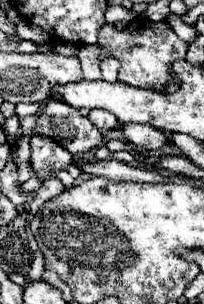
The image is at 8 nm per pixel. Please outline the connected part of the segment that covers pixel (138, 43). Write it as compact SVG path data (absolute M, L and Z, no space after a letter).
M145 17L133 19L121 33L109 23L103 25L99 31L99 45L103 47L101 59L105 55L113 55L115 59L121 61L121 69L119 69L119 81L121 83L141 87L141 89L157 89L157 91L161 91L165 87L165 83L169 81L167 67L175 59L183 59L187 53L187 43L177 41L177 37L171 31L167 21L153 23Z

